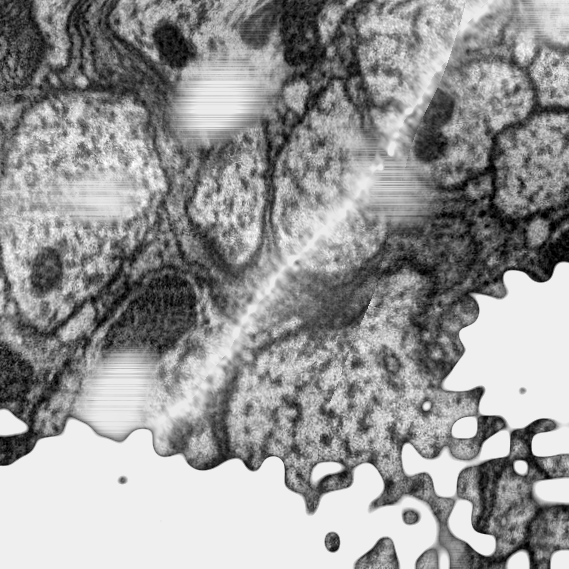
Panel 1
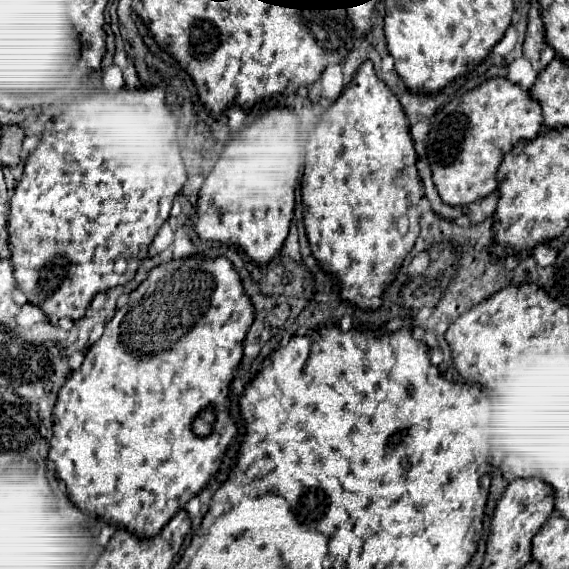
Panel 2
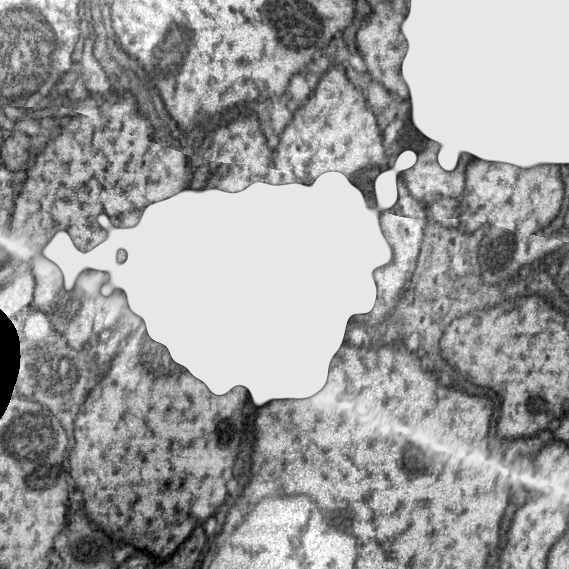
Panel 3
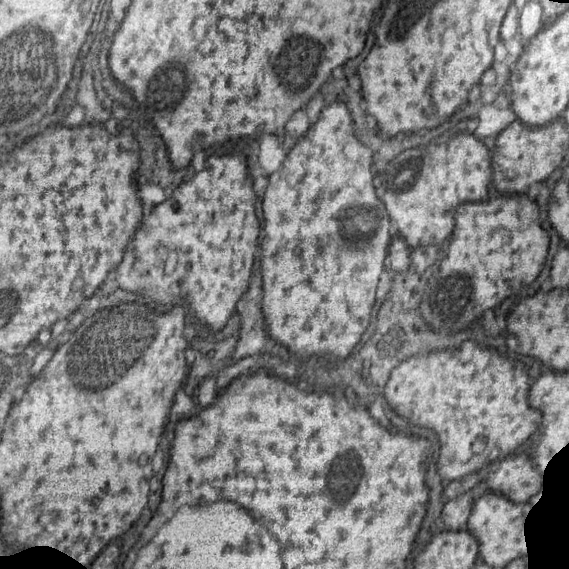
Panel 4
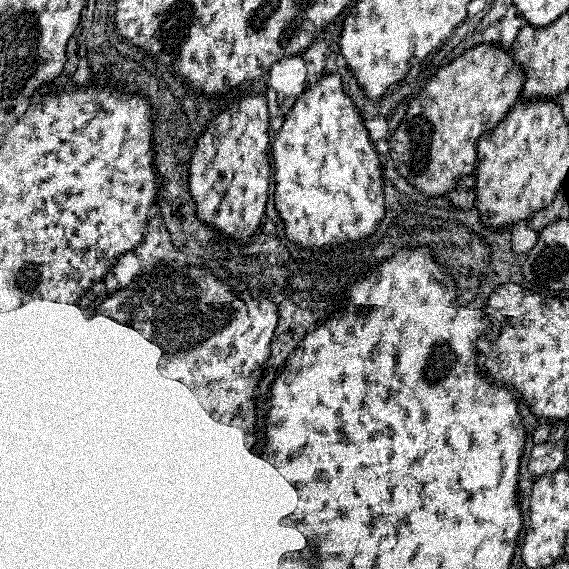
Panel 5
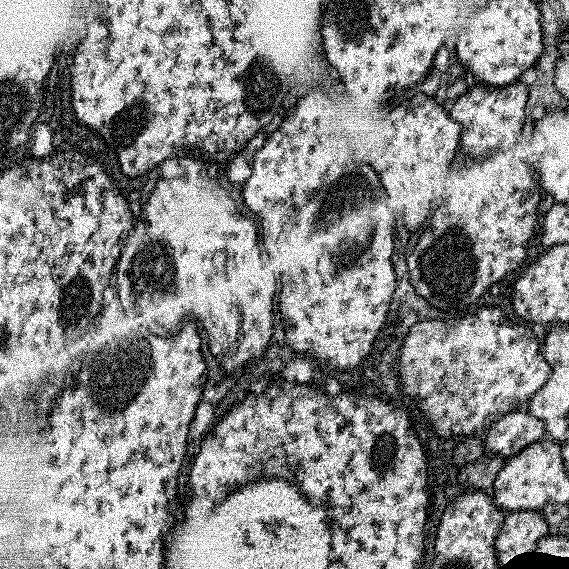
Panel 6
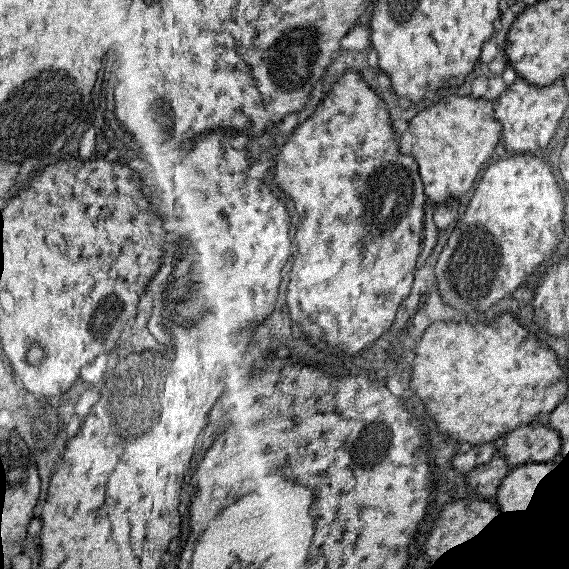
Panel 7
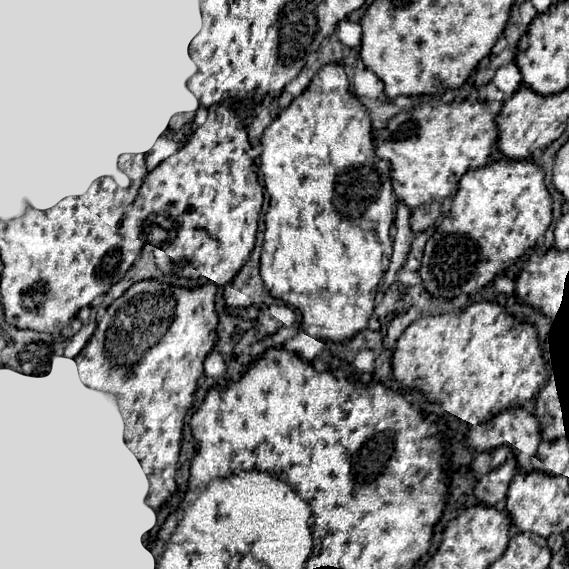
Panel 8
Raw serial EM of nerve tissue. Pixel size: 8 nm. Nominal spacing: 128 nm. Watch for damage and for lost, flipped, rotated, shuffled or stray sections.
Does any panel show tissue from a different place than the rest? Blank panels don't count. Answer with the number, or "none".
none

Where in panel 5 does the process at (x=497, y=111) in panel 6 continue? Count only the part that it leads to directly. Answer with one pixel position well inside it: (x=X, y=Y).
(x=555, y=56)

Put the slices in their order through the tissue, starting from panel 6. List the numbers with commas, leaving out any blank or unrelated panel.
6, 7, 8, 4, 3, 2, 1, 5

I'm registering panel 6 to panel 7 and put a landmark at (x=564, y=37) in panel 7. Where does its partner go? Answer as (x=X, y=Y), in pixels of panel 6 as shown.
(x=525, y=21)

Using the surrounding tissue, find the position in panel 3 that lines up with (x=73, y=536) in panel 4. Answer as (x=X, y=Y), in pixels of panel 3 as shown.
(x=150, y=537)

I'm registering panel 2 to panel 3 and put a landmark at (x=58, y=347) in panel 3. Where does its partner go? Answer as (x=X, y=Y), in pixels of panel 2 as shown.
(x=32, y=340)

